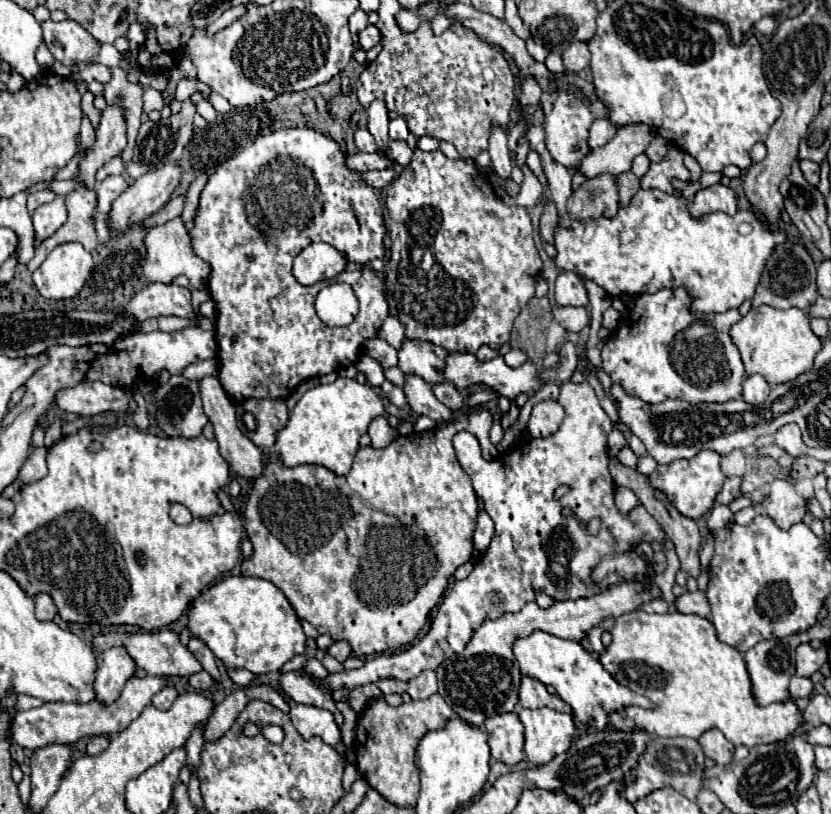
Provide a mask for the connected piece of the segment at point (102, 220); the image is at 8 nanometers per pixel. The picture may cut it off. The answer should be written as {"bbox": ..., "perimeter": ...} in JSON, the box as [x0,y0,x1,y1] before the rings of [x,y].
{"bbox":[94,217,112,243],"perimeter":[[[96,217],[96,219],[94,219],[94,225],[96,225],[96,233],[98,233],[100,243],[106,243],[106,241],[112,237],[112,233],[108,231],[108,221],[106,221],[106,217]]]}

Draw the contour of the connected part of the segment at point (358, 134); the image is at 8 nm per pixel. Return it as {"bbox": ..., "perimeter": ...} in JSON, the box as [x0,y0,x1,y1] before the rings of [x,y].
{"bbox":[354,129,376,153],"perimeter":[[[356,129],[354,143],[362,153],[376,153],[376,143],[374,143],[374,137],[368,133],[368,129]]]}

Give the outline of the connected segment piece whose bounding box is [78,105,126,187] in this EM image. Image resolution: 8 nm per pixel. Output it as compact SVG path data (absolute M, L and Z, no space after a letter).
M116 105L106 107L102 113L100 127L96 131L96 145L86 153L86 157L78 165L80 183L92 187L96 169L102 167L104 161L108 161L108 157L122 153L124 147L126 147L126 125L122 117L122 109Z

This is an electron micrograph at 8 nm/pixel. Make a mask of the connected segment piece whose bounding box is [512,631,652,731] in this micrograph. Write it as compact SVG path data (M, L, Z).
M532 631L528 637L518 637L512 645L522 675L552 685L556 693L576 709L576 723L584 727L584 717L592 717L592 729L604 729L604 713L622 711L624 705L640 705L652 709L652 701L644 695L624 689L580 643L554 637L544 631Z

